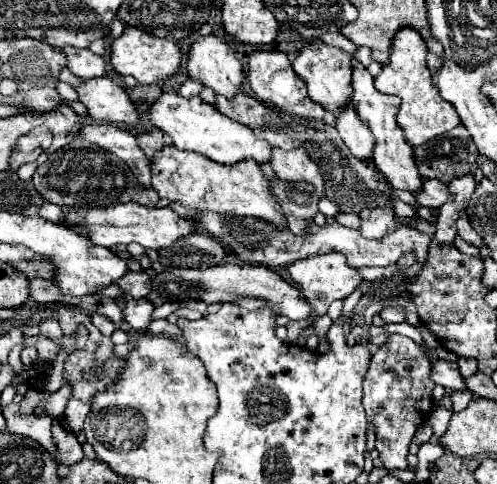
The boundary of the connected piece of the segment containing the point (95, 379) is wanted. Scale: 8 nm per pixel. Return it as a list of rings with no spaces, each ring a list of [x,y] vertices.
[[[88,324],[90,336],[88,342],[82,350],[76,350],[70,354],[70,358],[66,358],[64,364],[64,378],[66,384],[72,384],[74,388],[74,398],[80,398],[82,402],[90,402],[90,394],[98,394],[102,390],[106,390],[106,382],[110,382],[110,378],[114,378],[114,374],[118,374],[118,366],[122,366],[122,358],[116,358],[112,354],[112,340],[102,336],[92,324]]]

